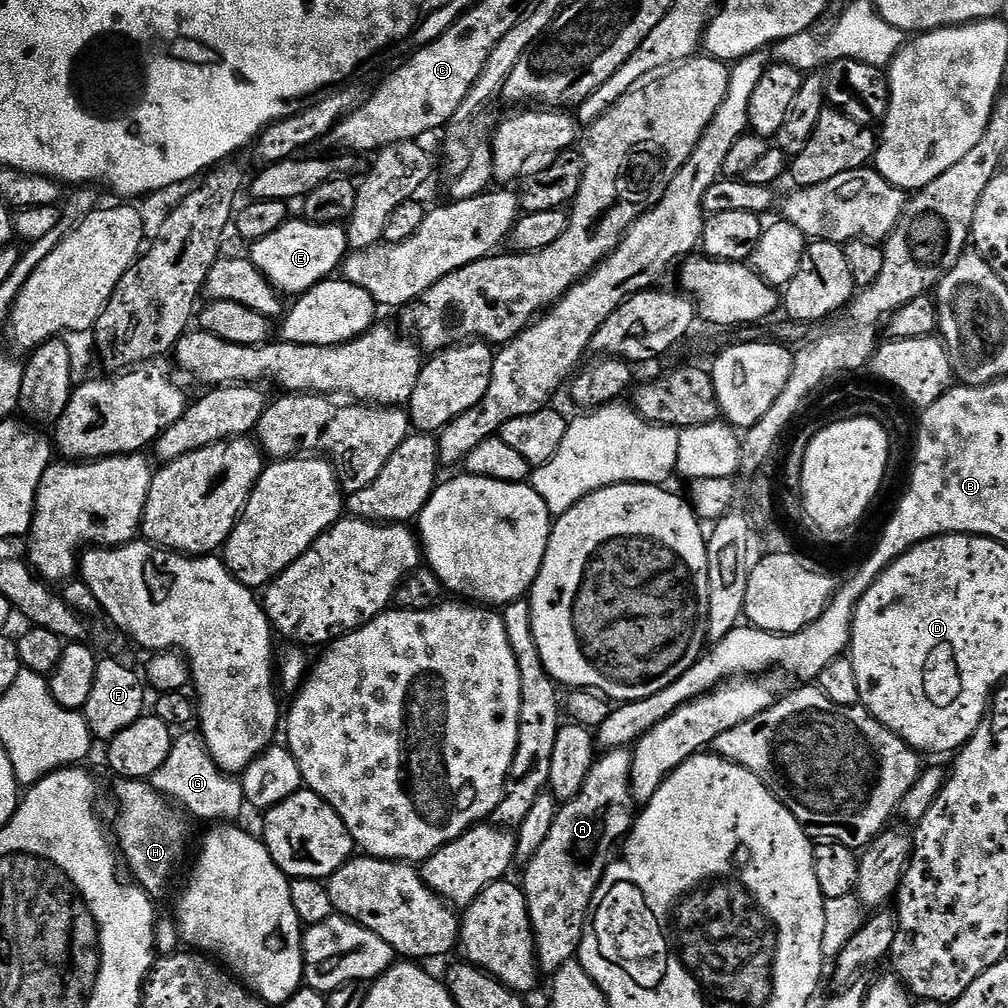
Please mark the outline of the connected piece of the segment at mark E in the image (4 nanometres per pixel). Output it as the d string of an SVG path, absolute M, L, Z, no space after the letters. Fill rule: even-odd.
M290 218L282 226L278 226L274 234L266 234L266 238L251 241L250 248L252 248L250 259L254 262L254 266L262 270L262 274L275 286L277 292L281 294L289 292L292 298L309 291L315 284L329 279L335 273L332 271L335 268L337 271L343 265L344 258L350 251L348 230L344 224L311 224L310 221L303 218L297 218L297 220Z

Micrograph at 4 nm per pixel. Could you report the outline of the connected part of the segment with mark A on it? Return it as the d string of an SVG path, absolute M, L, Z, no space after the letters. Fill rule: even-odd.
M613 748L605 751L597 759L595 766L586 778L586 786L576 797L559 805L550 834L546 842L538 849L534 858L526 861L528 868L524 872L522 887L528 903L528 913L532 923L532 933L536 939L536 963L544 974L551 974L560 969L567 960L577 959L584 929L593 909L592 899L596 888L604 876L604 870L610 863L610 848L617 838L631 831L634 814L629 810L633 805L632 789L632 754L628 748Z

